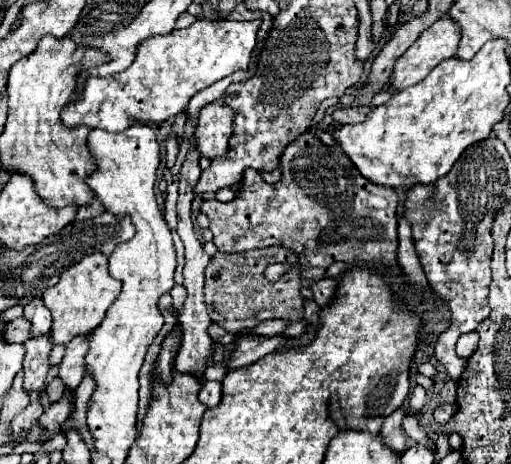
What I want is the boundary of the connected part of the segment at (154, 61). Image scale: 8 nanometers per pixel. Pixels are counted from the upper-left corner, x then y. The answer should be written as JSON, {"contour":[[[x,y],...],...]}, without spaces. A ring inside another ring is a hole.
{"contour":[[[198,20],[190,28],[174,30],[170,36],[152,36],[144,40],[134,64],[128,70],[104,78],[88,76],[88,80],[84,80],[80,96],[72,96],[66,108],[62,108],[64,126],[88,126],[106,132],[124,132],[136,122],[166,122],[168,118],[186,112],[194,94],[236,70],[248,68],[250,52],[256,46],[258,26],[260,20]]]}

